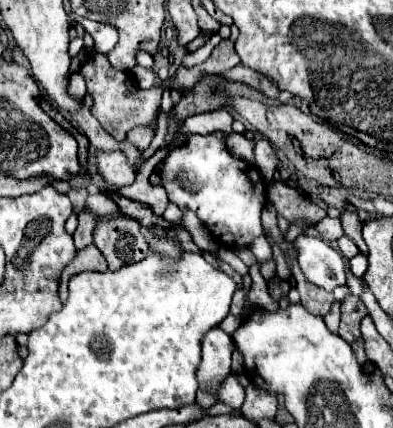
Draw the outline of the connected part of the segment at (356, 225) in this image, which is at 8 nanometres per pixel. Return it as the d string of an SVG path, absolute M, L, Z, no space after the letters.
M343 212L343 214L341 214L341 224L343 224L345 234L357 244L357 248L359 248L363 254L367 254L367 244L365 244L363 236L361 236L361 226L363 226L363 222L359 220L357 212Z

